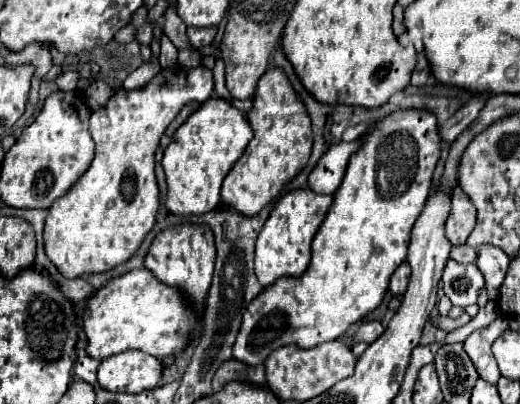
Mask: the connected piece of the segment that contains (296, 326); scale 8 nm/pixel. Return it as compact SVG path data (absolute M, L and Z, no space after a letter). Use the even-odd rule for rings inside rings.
M400 109L384 119L368 125L360 137L360 149L350 157L344 179L334 193L334 201L312 241L312 261L302 277L284 277L266 287L246 309L242 327L234 343L234 359L258 365L278 347L296 343L310 349L326 341L334 341L346 333L346 329L368 313L372 313L384 299L392 273L406 261L410 229L418 219L430 189L434 167L440 159L440 135L434 113L418 109Z

